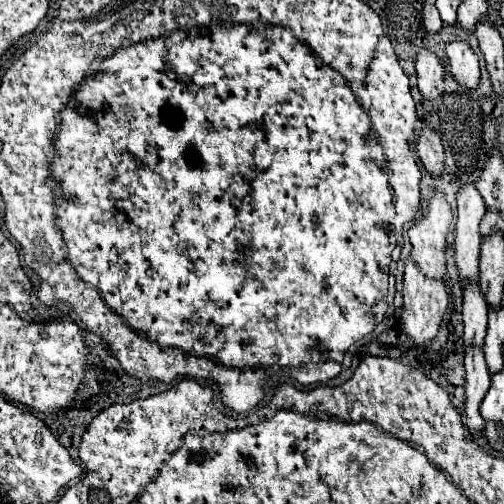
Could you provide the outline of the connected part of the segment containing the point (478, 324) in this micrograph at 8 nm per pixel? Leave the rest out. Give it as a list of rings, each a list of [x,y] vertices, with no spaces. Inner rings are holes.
[[[476,284],[464,288],[464,346],[484,346],[486,324],[488,324],[488,304]]]

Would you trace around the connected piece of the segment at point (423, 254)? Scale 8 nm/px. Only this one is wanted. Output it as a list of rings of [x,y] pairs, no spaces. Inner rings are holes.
[[[434,194],[426,214],[408,230],[412,244],[412,260],[432,280],[448,280],[446,272],[446,234],[452,224],[452,210],[444,194]]]

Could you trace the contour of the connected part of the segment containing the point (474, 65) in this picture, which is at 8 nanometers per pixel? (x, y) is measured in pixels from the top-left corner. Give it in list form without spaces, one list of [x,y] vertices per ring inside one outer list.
[[[454,40],[446,46],[446,56],[448,56],[448,70],[452,78],[468,88],[476,90],[480,84],[480,68],[478,68],[478,56],[476,52],[468,46],[464,40]]]

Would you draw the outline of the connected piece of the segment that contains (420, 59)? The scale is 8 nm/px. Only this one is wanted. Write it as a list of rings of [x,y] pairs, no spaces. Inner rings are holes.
[[[430,48],[420,50],[420,54],[416,56],[416,76],[418,90],[426,100],[436,100],[444,94],[444,66]]]

